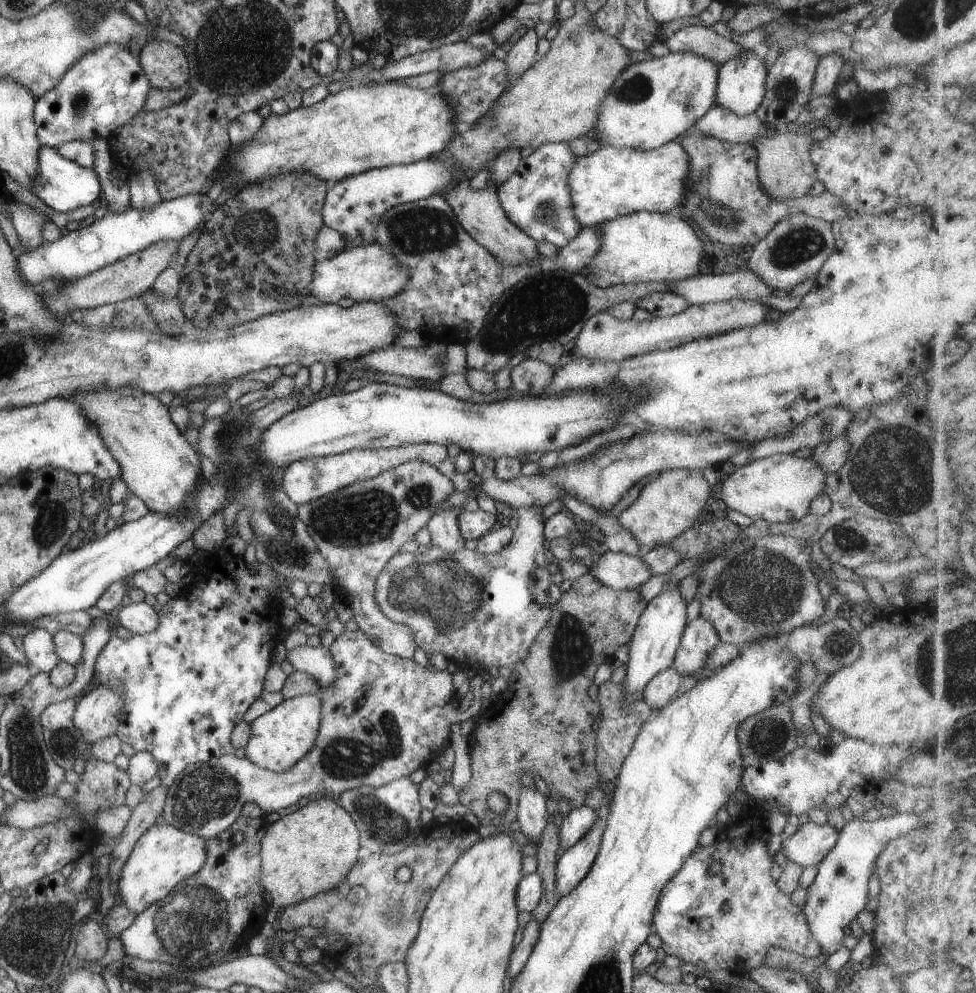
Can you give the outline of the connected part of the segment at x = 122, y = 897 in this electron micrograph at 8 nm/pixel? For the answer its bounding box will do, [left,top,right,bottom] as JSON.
[117,821,205,914]

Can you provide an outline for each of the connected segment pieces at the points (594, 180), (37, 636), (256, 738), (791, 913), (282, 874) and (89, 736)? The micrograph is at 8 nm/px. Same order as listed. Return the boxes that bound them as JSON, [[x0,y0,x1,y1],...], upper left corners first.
[[567,140,689,227],[22,629,60,673],[245,694,320,773],[652,814,821,972],[260,796,359,910],[73,684,123,744]]

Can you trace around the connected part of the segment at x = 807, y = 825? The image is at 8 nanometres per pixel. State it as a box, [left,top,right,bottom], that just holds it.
[780,820,839,869]

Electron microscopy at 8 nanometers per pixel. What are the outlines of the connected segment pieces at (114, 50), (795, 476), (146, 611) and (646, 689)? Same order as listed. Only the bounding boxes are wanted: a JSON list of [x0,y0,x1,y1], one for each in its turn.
[[33,44,150,148],[720,454,825,523],[112,601,158,634],[643,666,681,713]]

